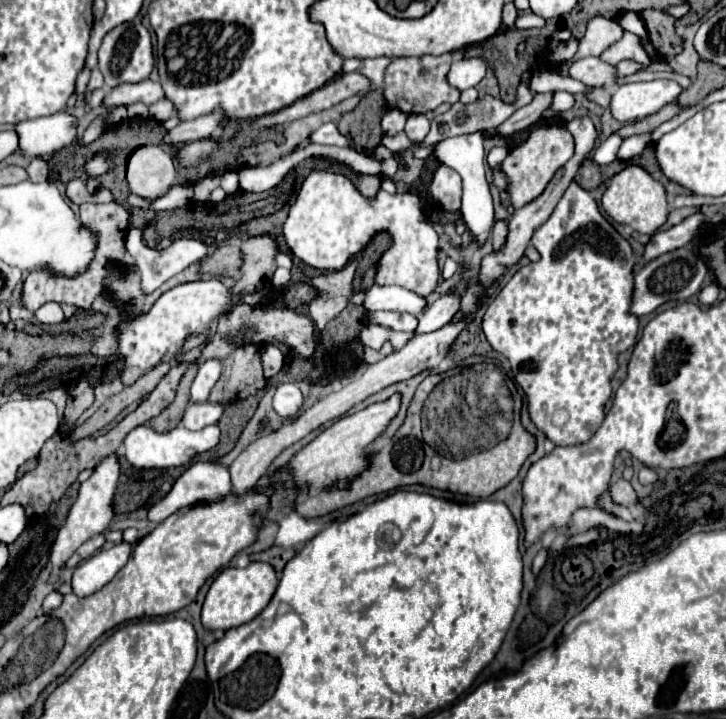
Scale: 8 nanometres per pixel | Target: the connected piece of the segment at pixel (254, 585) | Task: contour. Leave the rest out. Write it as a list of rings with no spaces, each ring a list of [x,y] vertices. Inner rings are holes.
[[[250,562],[246,568],[226,568],[212,582],[204,606],[202,606],[202,624],[210,630],[230,630],[234,626],[246,624],[256,618],[278,586],[278,576],[272,564],[268,562]]]

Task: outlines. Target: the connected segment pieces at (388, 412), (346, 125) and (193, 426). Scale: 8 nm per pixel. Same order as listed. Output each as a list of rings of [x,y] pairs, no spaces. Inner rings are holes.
[[[394,394],[386,402],[370,404],[362,412],[338,418],[330,428],[320,432],[316,440],[312,440],[308,446],[304,446],[290,460],[290,466],[294,468],[296,484],[298,486],[304,486],[304,484],[308,484],[308,486],[322,486],[322,482],[326,478],[332,478],[338,486],[348,486],[348,482],[368,466],[364,450],[380,436],[380,432],[396,416],[398,408],[400,408],[400,396]]]
[[[370,90],[368,94],[362,96],[360,104],[352,110],[352,112],[346,112],[340,120],[340,132],[342,134],[350,134],[356,142],[356,150],[362,150],[362,152],[372,152],[374,146],[380,144],[380,138],[382,138],[382,130],[380,130],[380,118],[382,118],[382,110],[386,108],[386,100],[382,96],[382,90]]]
[[[188,404],[186,412],[184,412],[184,418],[182,418],[182,424],[188,428],[188,430],[200,430],[208,424],[216,424],[222,416],[224,408],[222,404]]]

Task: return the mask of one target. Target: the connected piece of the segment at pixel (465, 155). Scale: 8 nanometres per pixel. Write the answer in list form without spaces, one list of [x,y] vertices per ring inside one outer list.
[[[482,131],[468,134],[468,136],[454,136],[448,140],[440,140],[432,154],[436,156],[436,160],[452,170],[456,170],[462,176],[462,218],[466,222],[468,232],[472,234],[472,240],[482,246],[494,226],[494,202],[492,202],[492,192],[490,192],[490,184],[486,180],[484,136]]]

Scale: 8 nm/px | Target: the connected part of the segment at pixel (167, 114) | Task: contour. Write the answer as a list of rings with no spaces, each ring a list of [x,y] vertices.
[[[160,100],[160,102],[150,106],[150,116],[160,120],[160,122],[164,122],[164,120],[176,116],[176,106],[170,100]]]

